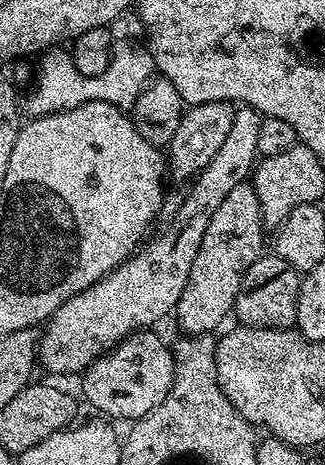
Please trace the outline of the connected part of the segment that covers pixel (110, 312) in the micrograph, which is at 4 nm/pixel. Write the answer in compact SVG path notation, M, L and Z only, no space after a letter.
M236 108L233 127L229 127L223 146L194 178L192 193L178 213L163 225L164 229L100 281L94 281L88 289L61 303L55 314L47 318L37 350L37 361L42 368L44 365L51 373L82 374L96 359L115 349L131 333L154 326L154 321L161 320L166 313L168 316L174 310L181 299L181 291L185 289L193 259L197 259L201 239L205 239L209 219L213 219L225 195L252 176L259 157L257 130L262 122L263 117L255 109Z

